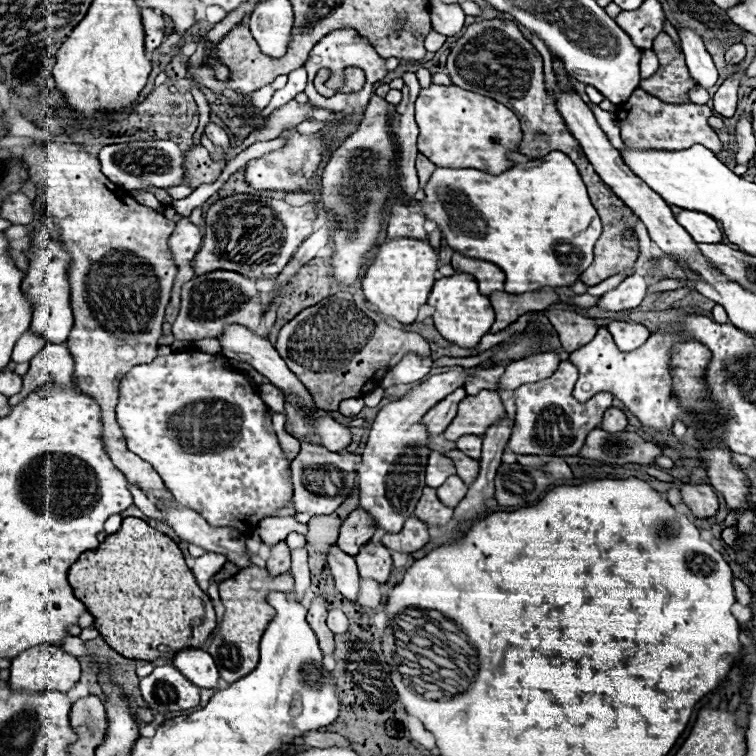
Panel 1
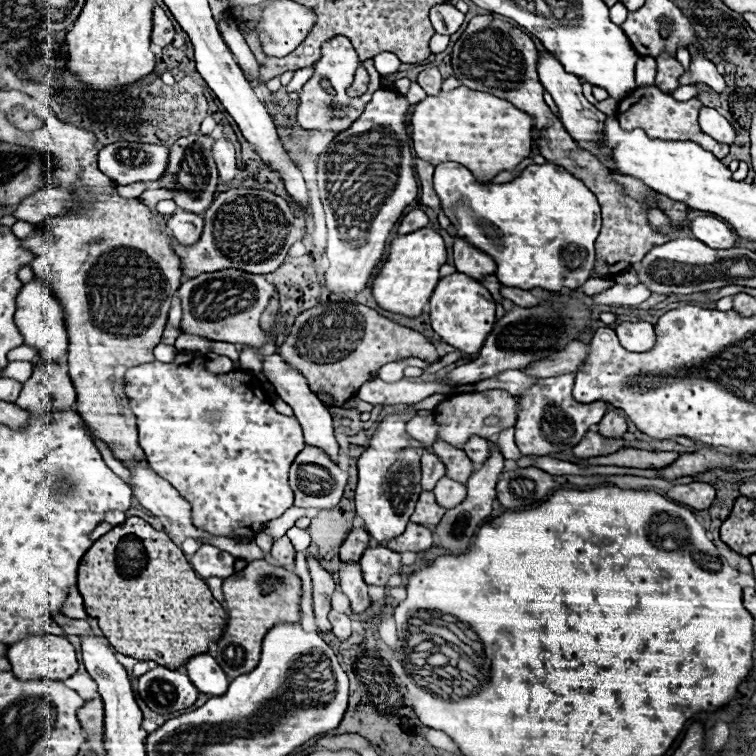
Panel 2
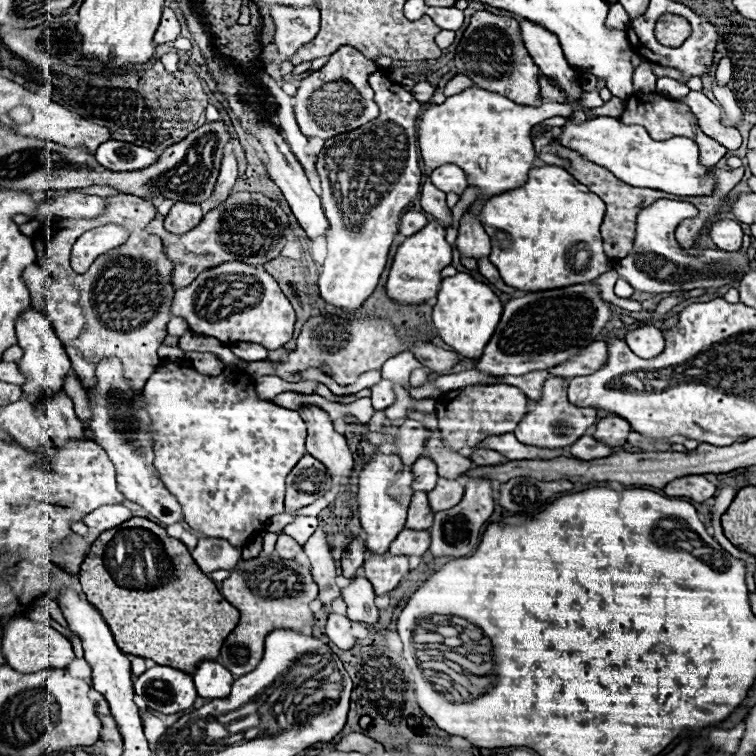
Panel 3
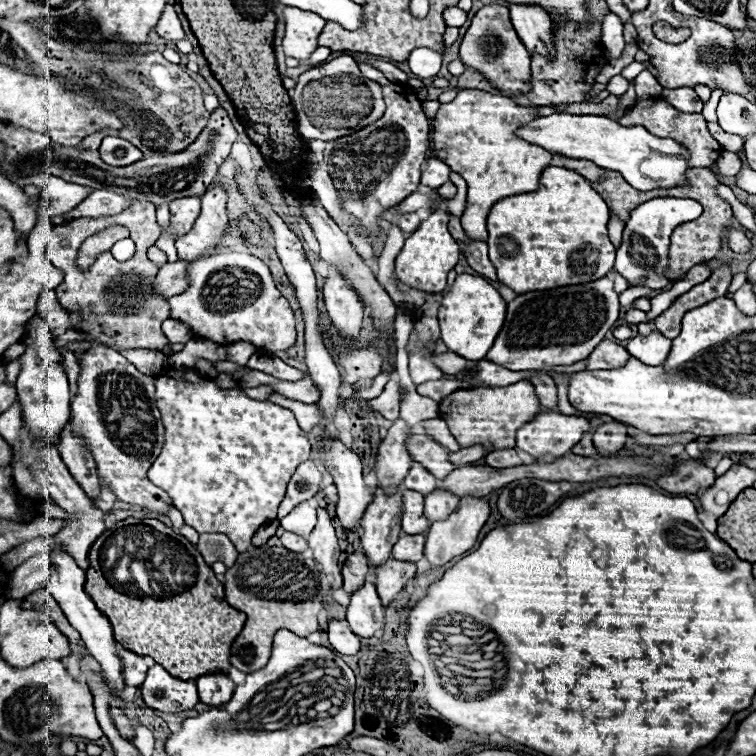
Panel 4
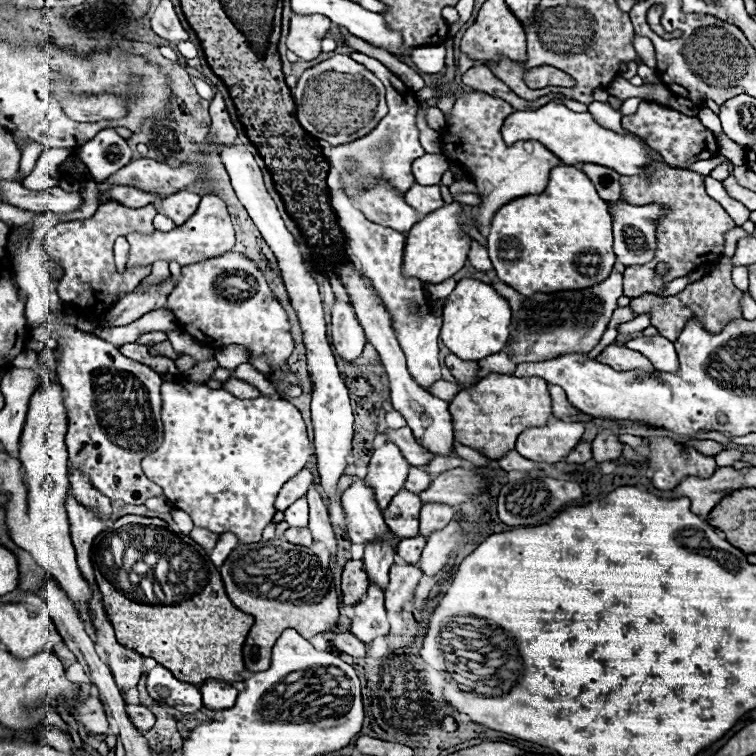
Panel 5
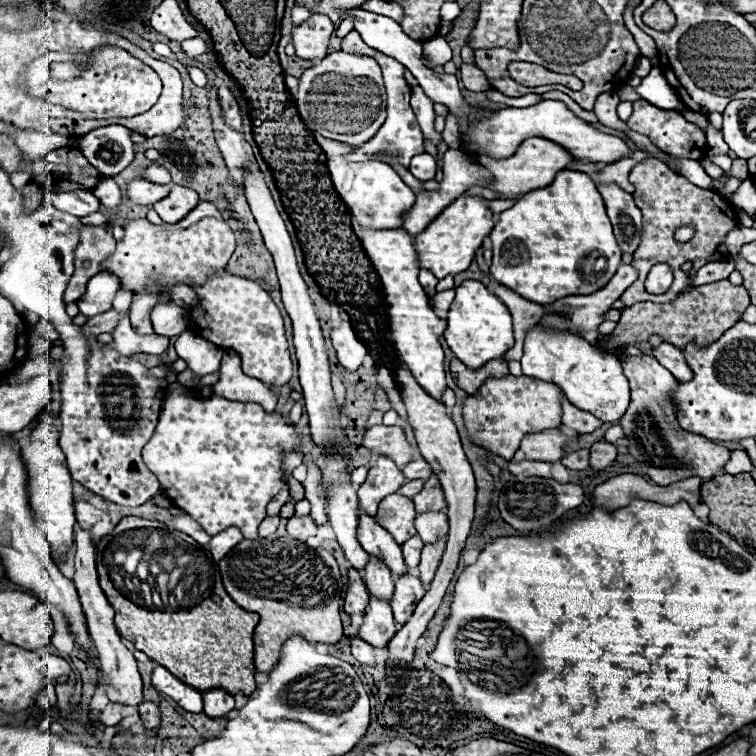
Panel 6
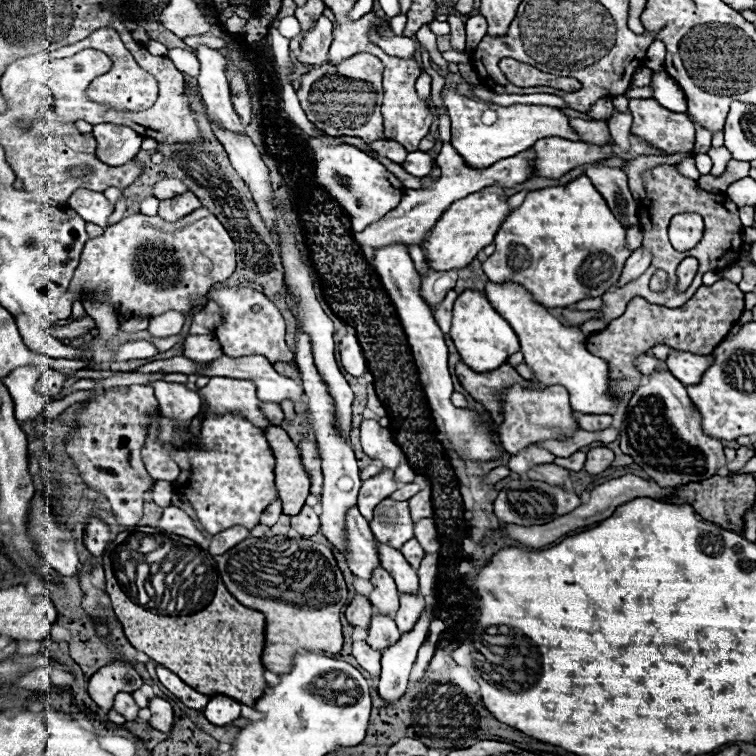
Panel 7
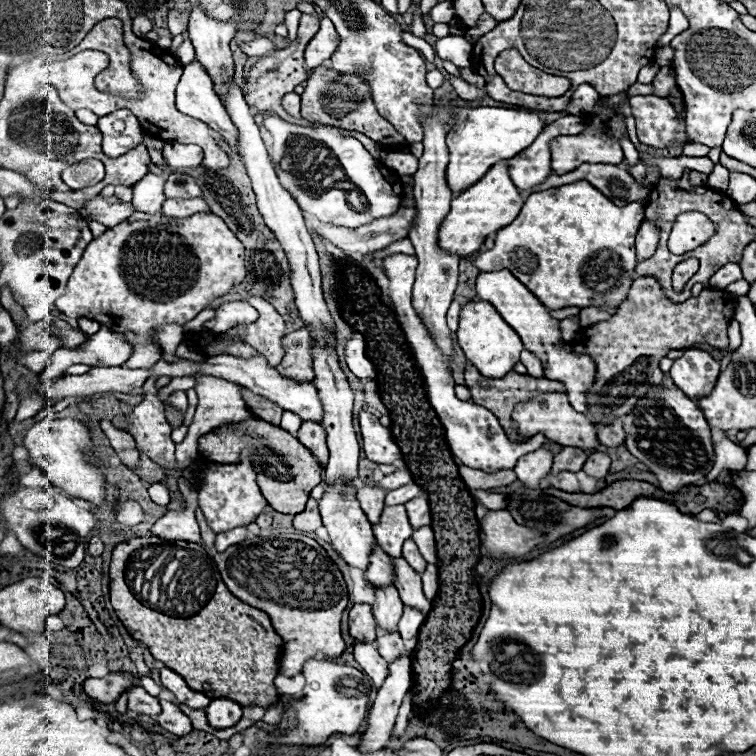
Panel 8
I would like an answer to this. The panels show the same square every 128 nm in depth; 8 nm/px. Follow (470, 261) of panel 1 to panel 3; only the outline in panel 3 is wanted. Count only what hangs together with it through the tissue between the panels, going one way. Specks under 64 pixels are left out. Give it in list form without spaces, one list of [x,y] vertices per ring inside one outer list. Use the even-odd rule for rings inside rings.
[[[466,88],[460,94],[446,98],[444,104],[430,104],[422,112],[418,120],[418,140],[426,168],[434,170],[442,164],[456,164],[468,176],[468,186],[480,190],[476,200],[470,204],[470,210],[462,216],[458,228],[456,246],[464,256],[482,258],[490,254],[490,238],[478,220],[484,202],[494,194],[520,188],[528,182],[528,172],[534,168],[538,158],[528,128],[544,122],[546,118],[568,118],[570,114],[570,104],[544,102],[542,106],[518,106],[502,94],[482,88]]]

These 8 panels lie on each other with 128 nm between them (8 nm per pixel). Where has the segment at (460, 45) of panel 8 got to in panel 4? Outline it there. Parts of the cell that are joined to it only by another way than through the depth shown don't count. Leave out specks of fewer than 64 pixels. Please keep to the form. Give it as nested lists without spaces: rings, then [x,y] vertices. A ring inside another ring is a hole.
[[[416,48],[416,50],[412,50],[408,64],[416,78],[420,78],[420,80],[432,78],[438,74],[438,70],[442,66],[442,54],[428,50],[428,48]]]

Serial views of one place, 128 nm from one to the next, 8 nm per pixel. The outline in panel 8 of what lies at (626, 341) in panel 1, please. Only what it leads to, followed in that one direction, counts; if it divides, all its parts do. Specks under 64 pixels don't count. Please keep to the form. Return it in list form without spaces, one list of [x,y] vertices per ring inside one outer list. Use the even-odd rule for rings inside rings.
[[[731,320],[727,330],[729,338],[729,346],[722,350],[722,356],[726,356],[726,352],[736,350],[741,344],[740,325],[736,320]],[[688,350],[682,358],[674,360],[670,378],[692,400],[706,398],[720,374],[720,360],[714,360],[704,350]]]

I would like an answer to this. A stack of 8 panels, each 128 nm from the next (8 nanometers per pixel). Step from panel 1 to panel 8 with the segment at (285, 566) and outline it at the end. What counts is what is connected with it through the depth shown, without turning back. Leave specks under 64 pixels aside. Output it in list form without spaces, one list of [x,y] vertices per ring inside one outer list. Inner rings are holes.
[[[310,498],[304,512],[294,516],[294,528],[302,530],[302,532],[314,532],[318,526],[322,526],[322,518],[320,518],[320,510],[318,510],[318,500]]]

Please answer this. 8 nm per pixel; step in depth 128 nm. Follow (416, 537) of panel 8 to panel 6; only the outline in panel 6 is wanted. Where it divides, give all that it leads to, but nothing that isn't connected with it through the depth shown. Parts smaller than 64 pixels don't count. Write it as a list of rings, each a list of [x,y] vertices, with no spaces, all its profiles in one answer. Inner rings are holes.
[[[444,512],[418,514],[414,520],[414,526],[424,544],[438,542],[440,538],[446,538],[446,534],[448,534],[448,518]]]

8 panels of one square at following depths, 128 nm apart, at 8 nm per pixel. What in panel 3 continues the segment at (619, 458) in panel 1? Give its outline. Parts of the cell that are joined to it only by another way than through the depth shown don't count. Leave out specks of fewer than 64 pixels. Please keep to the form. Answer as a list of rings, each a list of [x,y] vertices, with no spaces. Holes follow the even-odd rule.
[[[584,434],[584,436],[570,448],[570,452],[572,452],[574,458],[580,458],[580,460],[584,460],[584,458],[598,458],[598,456],[610,454],[610,446],[606,446],[606,444],[598,442],[596,438]]]

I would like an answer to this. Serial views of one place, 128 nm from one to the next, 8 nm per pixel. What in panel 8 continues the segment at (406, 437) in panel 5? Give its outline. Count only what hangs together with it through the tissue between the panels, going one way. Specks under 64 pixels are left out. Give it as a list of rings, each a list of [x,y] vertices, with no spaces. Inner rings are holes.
[[[360,410],[358,422],[360,422],[362,450],[368,460],[376,464],[392,464],[396,458],[400,458],[400,448],[392,440],[390,430],[384,428],[374,414]]]

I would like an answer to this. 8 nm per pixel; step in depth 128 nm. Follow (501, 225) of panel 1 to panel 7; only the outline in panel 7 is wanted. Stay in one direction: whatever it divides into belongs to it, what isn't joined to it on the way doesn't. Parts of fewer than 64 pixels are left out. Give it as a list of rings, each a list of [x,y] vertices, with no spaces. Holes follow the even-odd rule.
[[[416,150],[416,152],[410,152],[410,154],[408,154],[408,158],[404,160],[402,168],[404,168],[406,172],[410,172],[412,176],[422,178],[422,176],[430,174],[432,162],[434,162],[434,158],[432,158],[428,152],[418,152],[418,150]],[[580,176],[566,186],[528,192],[522,206],[518,206],[496,232],[494,244],[496,252],[482,262],[486,276],[492,282],[512,280],[524,286],[528,292],[532,292],[534,300],[546,308],[566,308],[584,298],[598,298],[606,294],[620,280],[624,262],[632,254],[632,250],[626,246],[626,228],[614,218],[588,176]]]

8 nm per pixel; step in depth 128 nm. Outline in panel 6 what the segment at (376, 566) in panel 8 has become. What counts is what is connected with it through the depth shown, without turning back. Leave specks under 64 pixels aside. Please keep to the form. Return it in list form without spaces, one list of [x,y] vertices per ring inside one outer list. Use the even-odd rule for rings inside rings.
[[[322,454],[322,458],[318,458],[316,460],[316,464],[320,466],[320,470],[322,470],[322,474],[324,474],[324,484],[326,484],[326,488],[328,488],[328,498],[330,498],[330,502],[328,502],[328,506],[326,506],[326,512],[328,512],[328,520],[330,520],[330,524],[332,524],[332,528],[334,528],[334,534],[336,534],[336,540],[338,540],[338,544],[342,546],[342,550],[344,550],[344,554],[346,554],[346,558],[350,560],[350,564],[352,564],[352,568],[356,568],[356,570],[364,570],[364,566],[368,564],[368,558],[370,558],[370,554],[360,546],[360,542],[358,542],[358,498],[356,498],[356,490],[352,488],[352,484],[350,484],[350,478],[348,478],[348,474],[346,474],[346,464],[344,464],[346,460],[342,458],[342,456],[326,456],[326,454]]]

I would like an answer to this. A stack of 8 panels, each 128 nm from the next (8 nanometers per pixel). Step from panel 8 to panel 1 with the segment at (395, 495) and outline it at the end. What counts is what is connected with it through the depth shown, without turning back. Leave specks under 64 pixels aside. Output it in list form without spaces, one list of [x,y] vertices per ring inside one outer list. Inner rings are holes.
[[[430,452],[428,466],[426,466],[426,486],[438,488],[452,474],[456,474],[452,460],[442,452]]]

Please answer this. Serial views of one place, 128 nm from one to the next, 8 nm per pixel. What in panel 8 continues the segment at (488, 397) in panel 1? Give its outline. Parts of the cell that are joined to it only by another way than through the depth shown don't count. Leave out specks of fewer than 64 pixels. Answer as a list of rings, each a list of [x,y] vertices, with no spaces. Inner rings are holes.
[[[552,392],[552,394],[542,394],[532,398],[532,402],[522,402],[514,408],[514,426],[522,436],[534,436],[538,432],[544,432],[546,438],[562,444],[562,446],[580,446],[582,450],[596,450],[598,434],[596,426],[586,418],[586,414],[576,412],[570,404],[566,394],[562,392]]]

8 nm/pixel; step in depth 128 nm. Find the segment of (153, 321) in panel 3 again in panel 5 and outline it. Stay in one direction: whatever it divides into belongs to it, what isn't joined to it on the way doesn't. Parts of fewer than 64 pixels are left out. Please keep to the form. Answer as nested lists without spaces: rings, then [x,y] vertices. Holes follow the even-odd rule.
[[[106,202],[100,204],[96,214],[88,220],[74,220],[74,222],[60,222],[50,228],[44,246],[48,254],[58,258],[64,266],[64,278],[60,280],[58,294],[62,302],[76,304],[84,316],[100,318],[106,314],[114,300],[118,290],[132,292],[142,278],[150,274],[150,266],[138,266],[138,268],[128,268],[124,274],[116,272],[114,266],[114,240],[118,236],[130,234],[130,232],[142,232],[142,234],[152,234],[152,218],[156,216],[154,206],[142,206],[142,208],[124,208],[118,206],[116,202]]]

